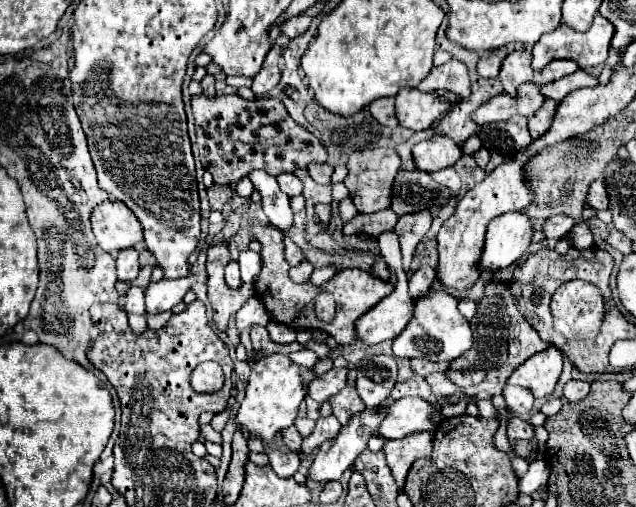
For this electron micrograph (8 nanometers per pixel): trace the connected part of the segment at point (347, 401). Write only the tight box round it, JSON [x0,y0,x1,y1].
[328,369,366,425]

